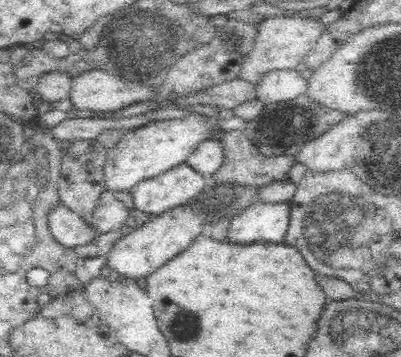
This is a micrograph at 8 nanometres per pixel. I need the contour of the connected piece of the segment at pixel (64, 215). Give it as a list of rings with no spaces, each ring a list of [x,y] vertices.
[[[62,203],[54,207],[48,215],[48,226],[53,237],[67,248],[85,245],[101,234],[91,223],[87,223],[78,213],[71,211]]]

